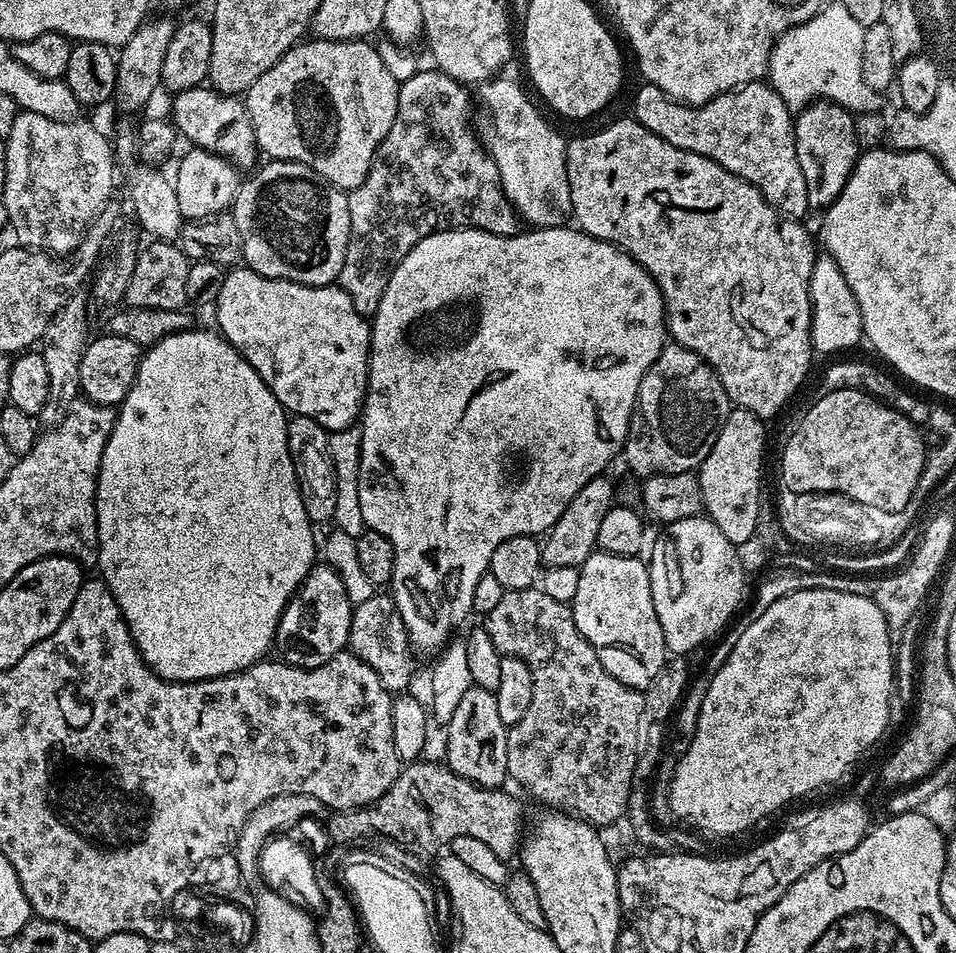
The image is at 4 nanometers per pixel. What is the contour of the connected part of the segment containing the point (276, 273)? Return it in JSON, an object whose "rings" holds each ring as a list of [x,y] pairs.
{"rings":[[[273,159],[264,163],[268,164],[261,163],[260,172],[253,171],[253,176],[241,183],[230,209],[232,217],[238,222],[238,234],[242,234],[243,263],[266,278],[289,280],[311,288],[329,287],[339,277],[350,238],[347,195],[321,180],[314,169],[305,164]]]}

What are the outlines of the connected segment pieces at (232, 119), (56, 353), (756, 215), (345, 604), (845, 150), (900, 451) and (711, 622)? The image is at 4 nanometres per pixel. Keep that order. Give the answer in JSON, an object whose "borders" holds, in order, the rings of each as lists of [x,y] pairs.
{"borders":[[[[201,86],[175,93],[171,99],[170,119],[183,139],[185,136],[186,139],[192,140],[188,142],[195,147],[217,152],[240,170],[248,167],[251,169],[257,163],[258,149],[254,126],[250,122],[248,105],[239,95],[226,96],[211,86]]],[[[77,294],[69,298],[61,306],[54,318],[46,326],[44,335],[38,341],[38,351],[42,362],[46,362],[46,371],[50,377],[50,394],[46,394],[46,406],[42,406],[38,420],[45,429],[55,428],[62,418],[66,418],[69,408],[76,403],[80,391],[80,363],[82,354],[88,349],[90,333],[88,333],[87,295]]],[[[634,118],[616,120],[613,124],[606,125],[601,132],[592,132],[589,136],[578,137],[577,140],[569,139],[565,158],[572,203],[570,216],[573,221],[576,219],[575,227],[588,237],[593,236],[620,247],[625,254],[640,263],[643,271],[654,277],[657,288],[664,295],[666,328],[671,339],[698,353],[714,369],[735,407],[750,410],[761,418],[774,415],[799,390],[800,383],[808,376],[808,367],[812,364],[812,356],[814,357],[810,278],[816,265],[818,248],[812,245],[811,234],[800,225],[803,223],[796,218],[781,216],[776,209],[768,205],[766,198],[762,198],[762,194],[753,184],[747,184],[742,178],[730,174],[713,160],[670,146],[670,142],[646,130]]],[[[317,562],[313,564],[312,569],[306,574],[304,583],[300,585],[298,600],[299,596],[304,603],[304,612],[308,615],[308,621],[300,628],[300,636],[304,639],[300,652],[308,659],[305,661],[323,662],[345,651],[350,638],[350,622],[354,605],[350,602],[350,598],[346,598],[346,586],[342,586],[342,578],[338,578],[338,574],[329,564]]],[[[813,100],[794,116],[798,166],[806,178],[806,198],[809,209],[827,210],[842,194],[856,165],[858,149],[854,134],[854,116],[832,100]]],[[[858,388],[824,392],[821,397],[801,418],[796,433],[789,438],[784,448],[784,457],[780,460],[780,476],[785,486],[792,494],[840,493],[871,510],[903,513],[904,507],[912,503],[912,495],[924,469],[926,440],[921,429],[889,404]]],[[[703,515],[676,520],[663,530],[648,564],[650,590],[664,631],[665,649],[684,650],[680,648],[692,648],[696,640],[710,639],[720,624],[722,628],[736,615],[736,600],[745,599],[746,573],[737,561],[736,545],[729,544],[726,534]]]]}

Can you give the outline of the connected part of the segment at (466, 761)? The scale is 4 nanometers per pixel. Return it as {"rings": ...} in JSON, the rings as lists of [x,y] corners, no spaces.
{"rings":[[[472,687],[462,694],[462,702],[458,702],[458,707],[454,709],[454,714],[450,722],[446,725],[448,732],[448,757],[446,763],[454,774],[466,778],[483,788],[498,788],[509,779],[506,758],[508,757],[508,729],[509,725],[502,722],[502,717],[498,715],[498,702],[495,692],[482,690],[478,687]]]}

